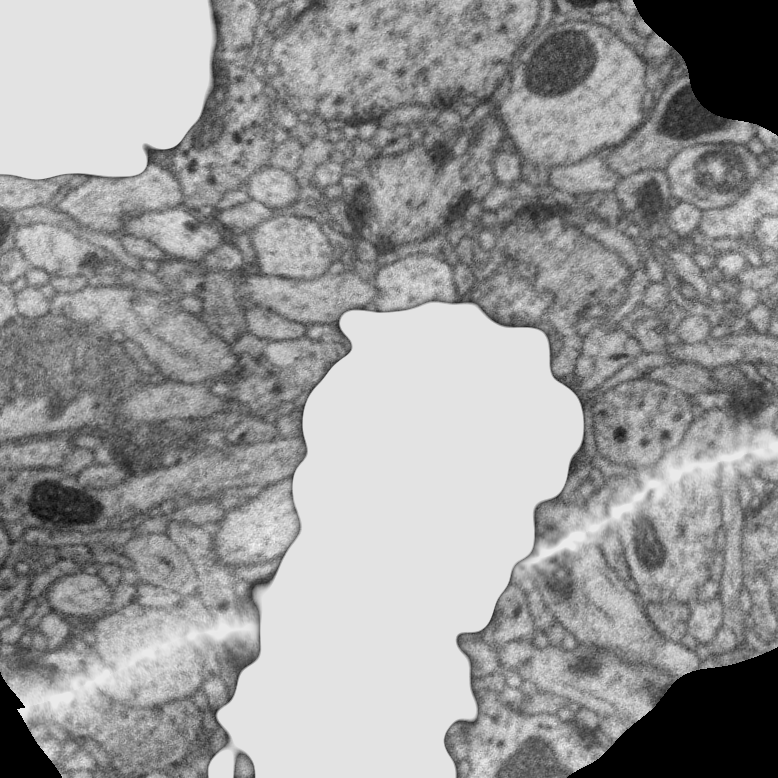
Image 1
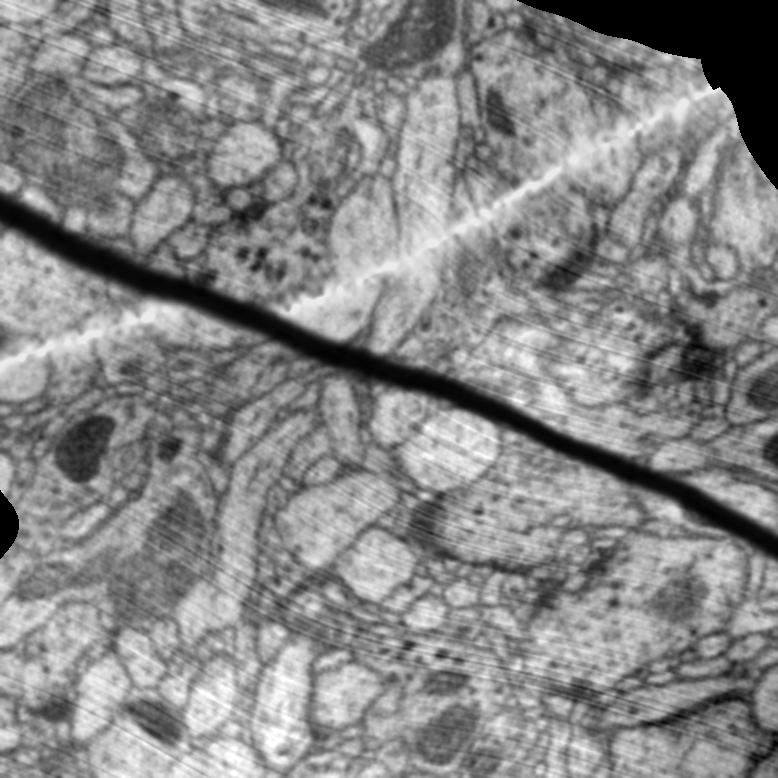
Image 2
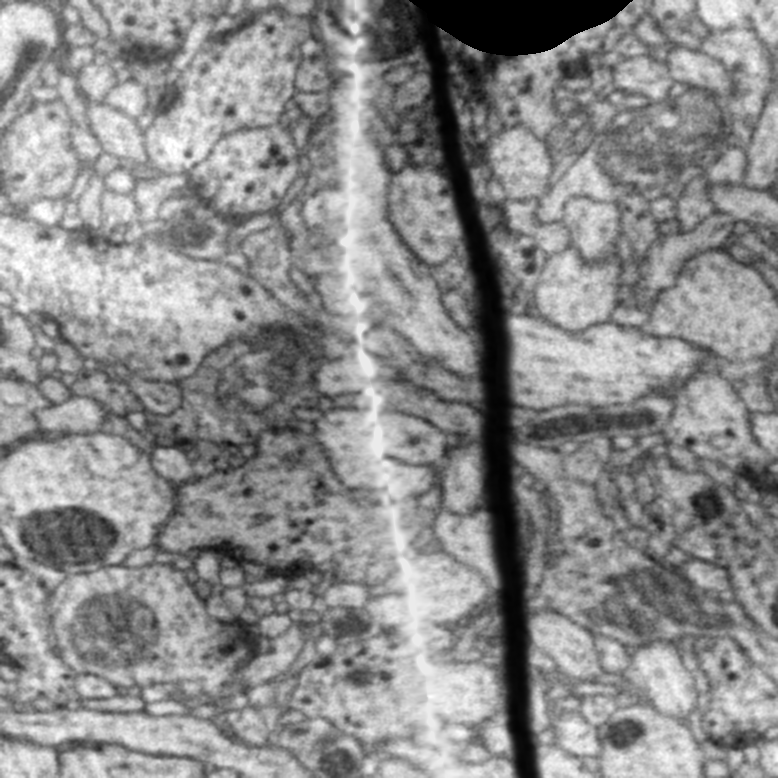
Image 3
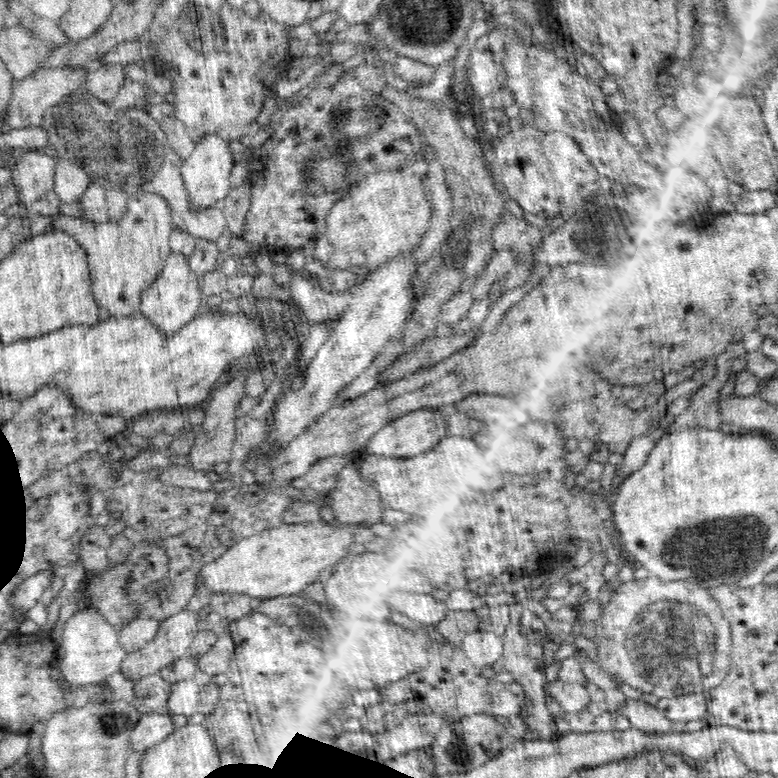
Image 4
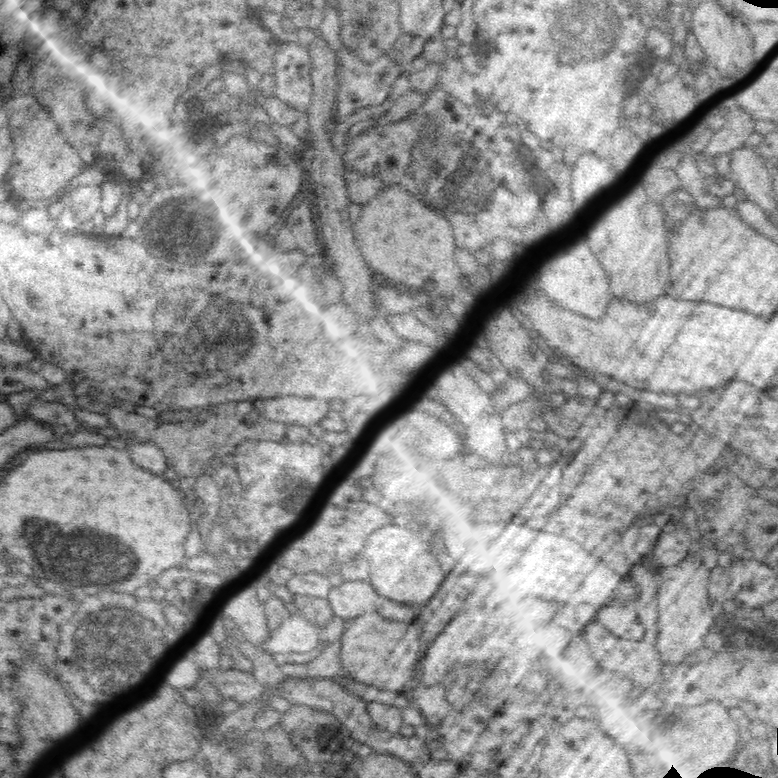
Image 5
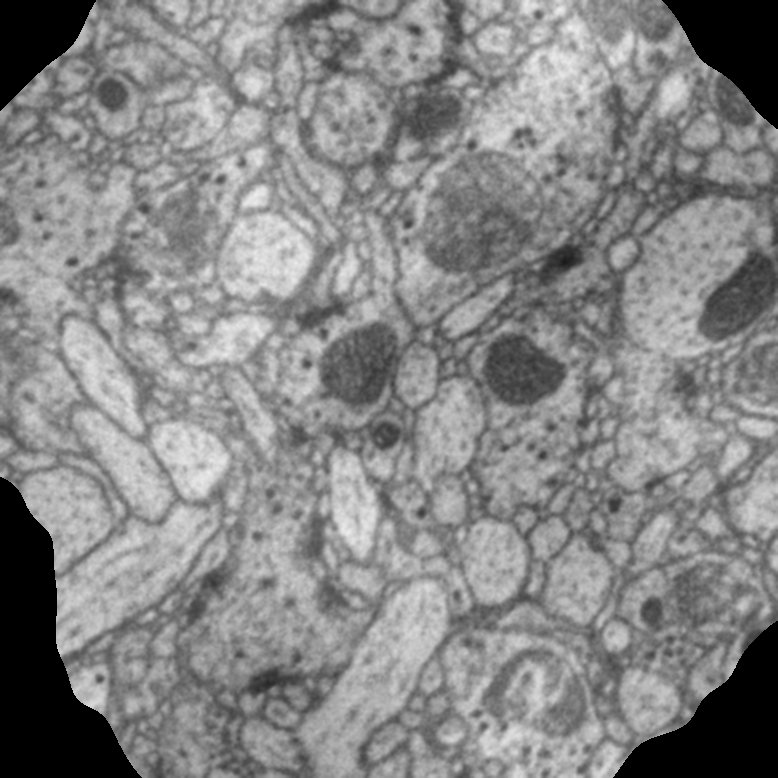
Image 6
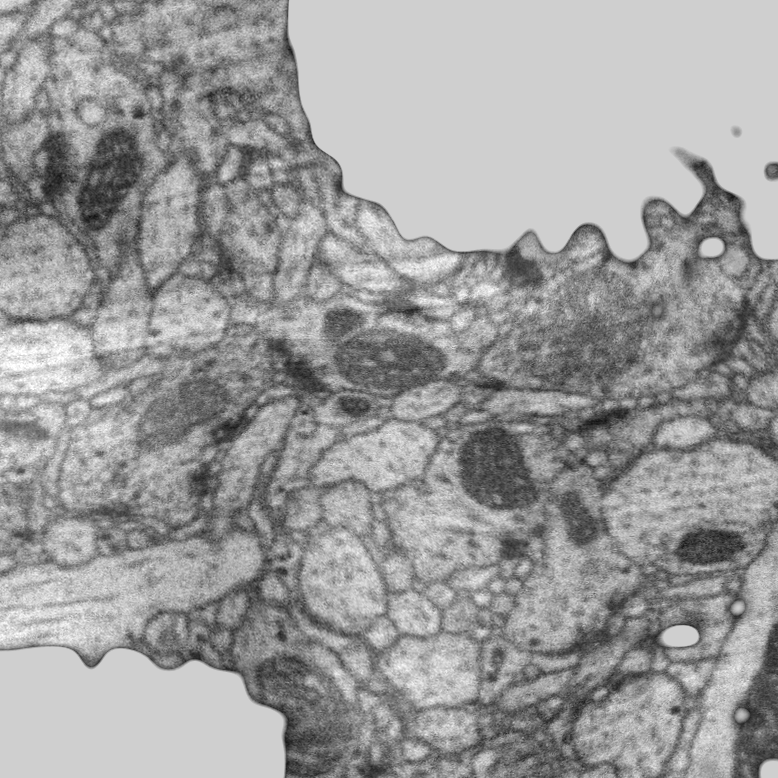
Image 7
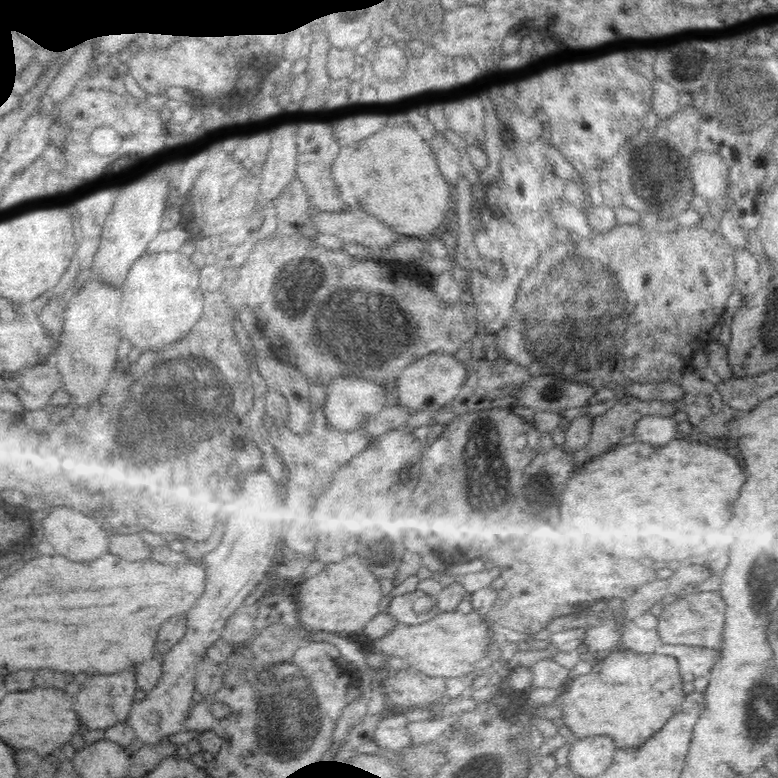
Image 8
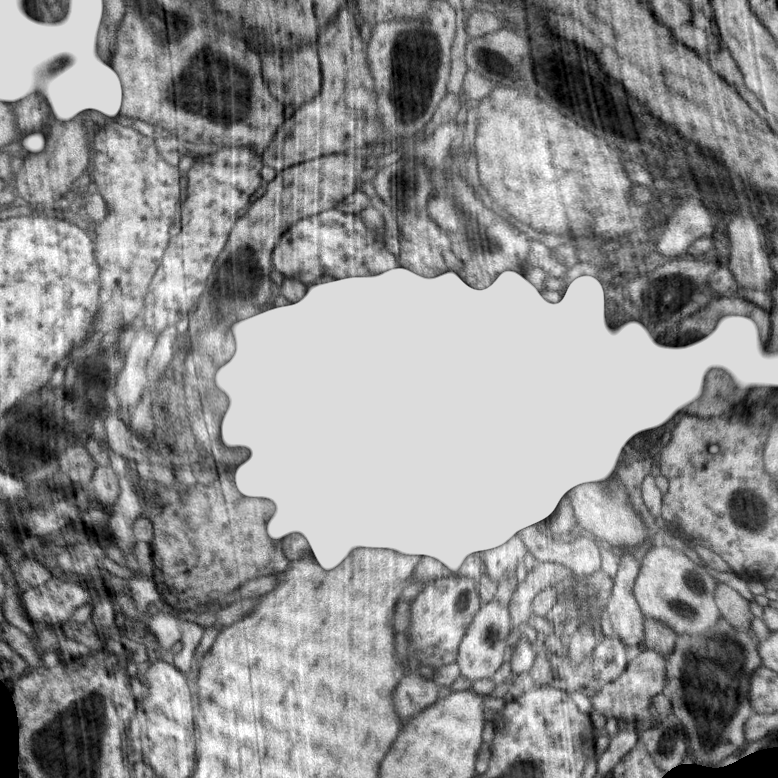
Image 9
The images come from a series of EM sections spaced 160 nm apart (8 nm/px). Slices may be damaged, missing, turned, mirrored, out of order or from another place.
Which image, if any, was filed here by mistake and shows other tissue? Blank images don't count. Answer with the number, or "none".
9

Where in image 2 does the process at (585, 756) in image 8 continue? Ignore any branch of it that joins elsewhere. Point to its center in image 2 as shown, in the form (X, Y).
(584, 756)

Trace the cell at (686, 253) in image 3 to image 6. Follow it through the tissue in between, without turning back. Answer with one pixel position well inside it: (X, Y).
(134, 468)

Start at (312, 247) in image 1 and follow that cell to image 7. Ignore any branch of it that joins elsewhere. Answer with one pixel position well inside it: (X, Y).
(340, 580)

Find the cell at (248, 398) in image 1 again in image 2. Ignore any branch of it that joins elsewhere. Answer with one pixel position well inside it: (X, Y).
(319, 443)

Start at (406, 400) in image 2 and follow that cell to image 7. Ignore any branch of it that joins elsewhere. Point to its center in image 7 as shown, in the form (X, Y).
(427, 400)

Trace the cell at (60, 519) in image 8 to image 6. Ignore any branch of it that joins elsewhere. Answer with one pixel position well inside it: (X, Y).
(262, 741)

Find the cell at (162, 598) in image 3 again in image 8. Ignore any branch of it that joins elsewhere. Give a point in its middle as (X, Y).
(696, 620)

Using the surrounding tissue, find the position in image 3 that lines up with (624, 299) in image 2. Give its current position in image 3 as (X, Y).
(153, 248)

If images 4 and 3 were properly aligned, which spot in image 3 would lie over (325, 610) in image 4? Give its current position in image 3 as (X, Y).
(486, 618)

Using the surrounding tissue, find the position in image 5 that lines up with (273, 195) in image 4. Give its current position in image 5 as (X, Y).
(511, 207)

